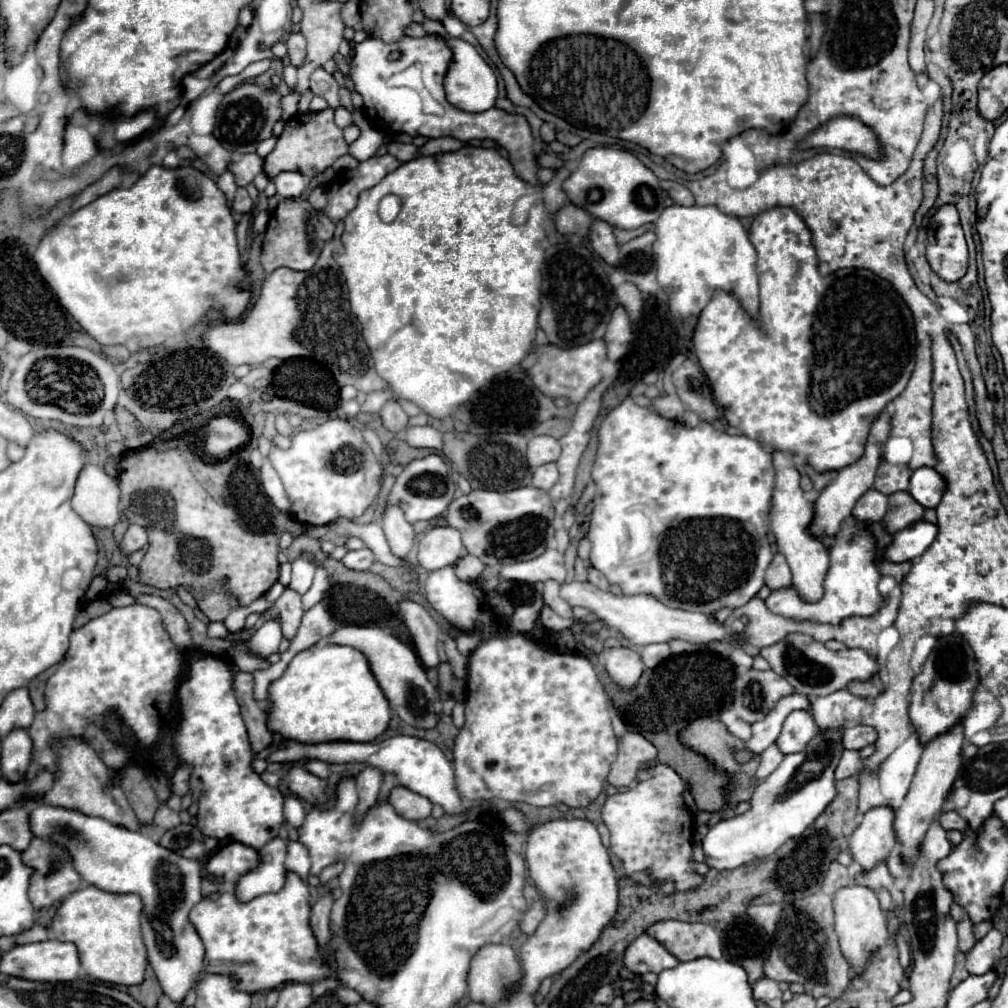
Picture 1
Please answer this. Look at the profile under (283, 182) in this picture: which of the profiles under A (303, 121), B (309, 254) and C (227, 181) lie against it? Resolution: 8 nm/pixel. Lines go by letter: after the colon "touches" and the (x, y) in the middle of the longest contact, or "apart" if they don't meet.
A: touches (293, 171)
B: touches (289, 197)
C: apart

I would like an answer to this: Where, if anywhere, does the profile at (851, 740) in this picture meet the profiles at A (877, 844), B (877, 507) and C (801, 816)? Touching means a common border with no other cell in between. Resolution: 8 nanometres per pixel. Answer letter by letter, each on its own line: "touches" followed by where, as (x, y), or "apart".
A: apart
B: apart
C: touches (840, 740)

